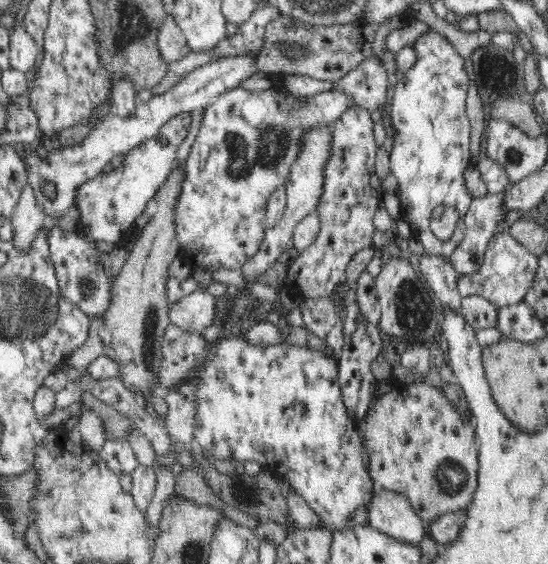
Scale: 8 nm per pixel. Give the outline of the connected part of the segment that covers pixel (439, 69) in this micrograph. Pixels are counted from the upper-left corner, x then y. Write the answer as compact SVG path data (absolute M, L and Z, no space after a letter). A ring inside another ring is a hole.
M429 30L411 46L417 59L413 67L400 74L389 107L392 125L397 130L389 156L390 172L397 179L399 188L395 194L401 201L402 218L411 227L412 236L427 254L448 259L465 238L464 216L473 199L464 184L464 171L471 163L471 125L465 112L469 75L465 59L441 33ZM439 205L451 205L459 213L453 238L447 242L441 242L431 232L430 217Z

